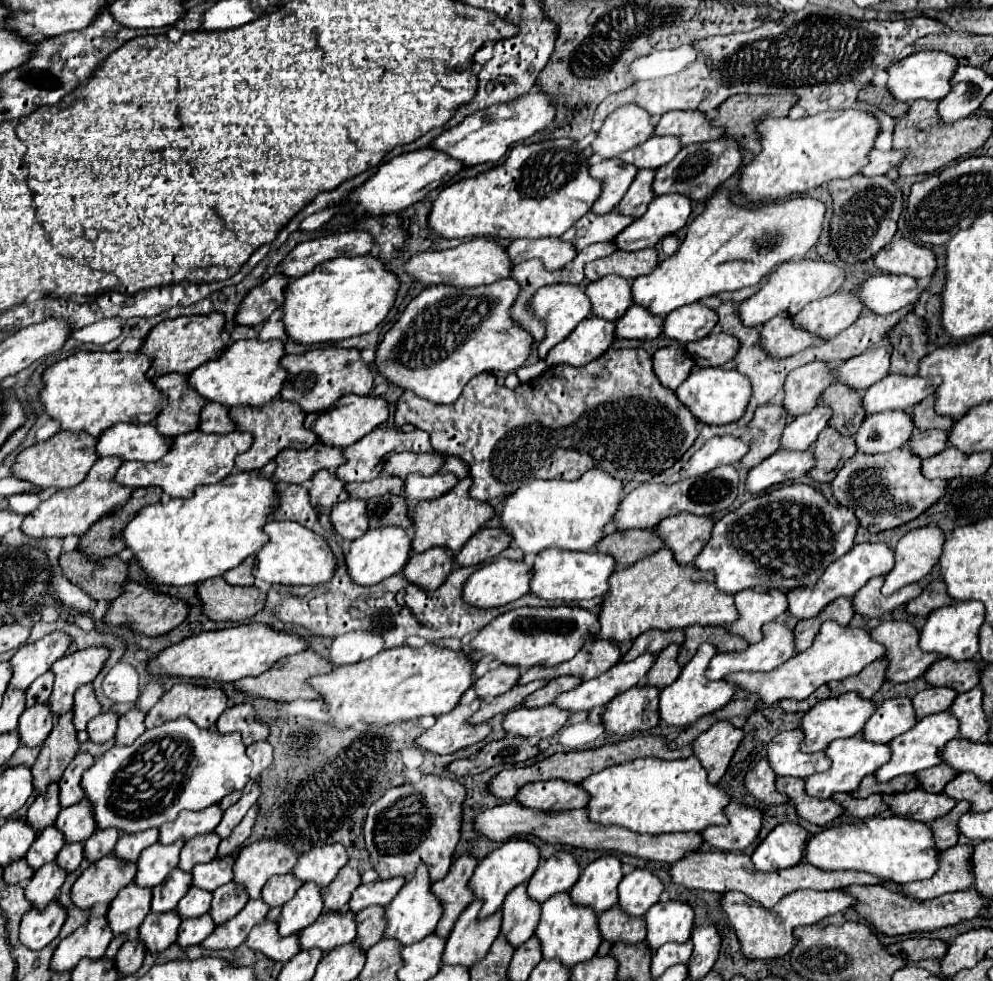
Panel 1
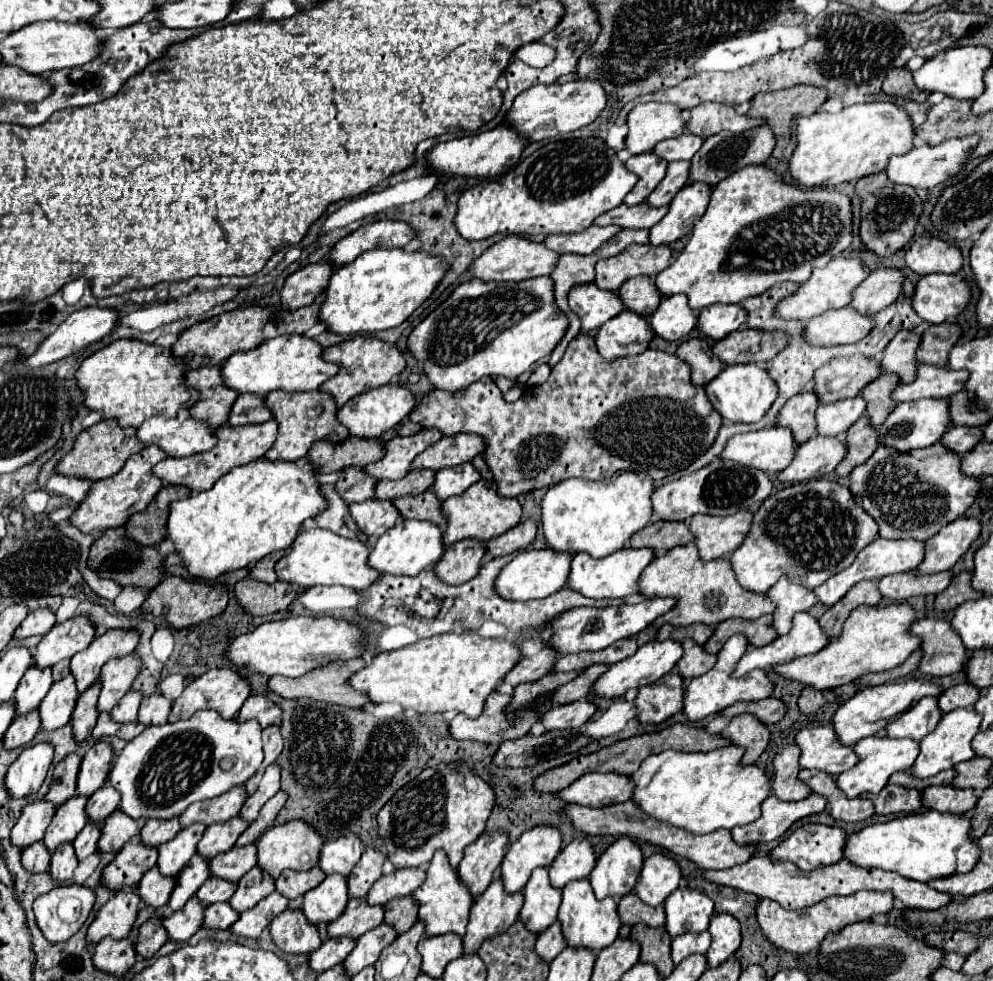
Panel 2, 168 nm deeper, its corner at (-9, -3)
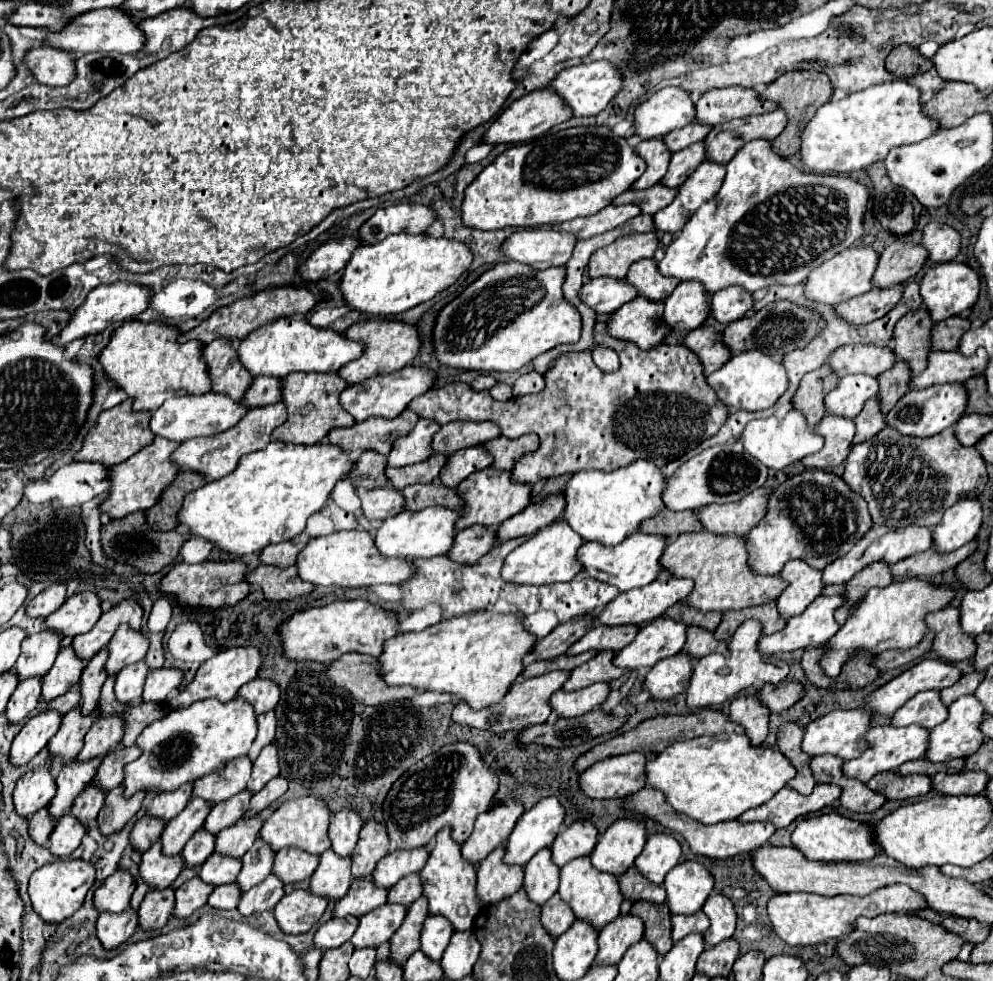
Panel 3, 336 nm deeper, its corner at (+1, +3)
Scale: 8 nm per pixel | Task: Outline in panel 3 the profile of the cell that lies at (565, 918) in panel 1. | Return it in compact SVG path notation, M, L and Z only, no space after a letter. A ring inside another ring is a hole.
M590 856L576 858L574 862L568 862L566 866L560 868L558 894L562 896L562 900L566 904L570 904L576 918L590 920L590 924L596 930L600 930L602 926L606 926L608 922L618 918L620 904L624 900L620 886L618 886L618 878L614 878L614 874L602 874L600 870L594 870L594 866L590 866Z

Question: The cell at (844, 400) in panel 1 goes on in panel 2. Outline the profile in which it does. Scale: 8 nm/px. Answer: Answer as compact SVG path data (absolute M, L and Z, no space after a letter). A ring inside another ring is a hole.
M880 374L868 386L860 390L860 396L866 400L866 416L872 428L878 428L886 416L894 410L894 402L890 400L890 392L896 388L898 378L894 374Z

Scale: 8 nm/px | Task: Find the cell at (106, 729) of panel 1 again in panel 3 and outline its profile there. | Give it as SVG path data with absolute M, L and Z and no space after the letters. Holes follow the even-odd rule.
M144 660L134 662L126 666L124 670L120 670L116 678L116 686L114 686L116 698L124 704L142 702L142 686L144 686L146 674L148 674L148 664Z

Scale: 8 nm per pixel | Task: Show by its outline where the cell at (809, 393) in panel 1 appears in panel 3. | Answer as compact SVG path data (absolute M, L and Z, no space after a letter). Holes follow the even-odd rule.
M876 344L842 346L830 354L830 368L838 372L840 378L846 374L880 376L882 372L890 370L894 362L896 362L894 350Z

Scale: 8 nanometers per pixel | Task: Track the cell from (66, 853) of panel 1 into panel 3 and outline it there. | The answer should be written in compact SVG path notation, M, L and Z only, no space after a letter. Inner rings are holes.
M86 784L86 790L82 790L82 794L78 794L78 800L72 806L72 814L88 826L98 816L104 798L106 798L104 790L96 790L94 784Z

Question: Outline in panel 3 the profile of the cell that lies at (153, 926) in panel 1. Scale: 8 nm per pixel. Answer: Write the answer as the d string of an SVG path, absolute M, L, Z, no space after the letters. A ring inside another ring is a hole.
M194 876L192 880L184 882L178 890L176 890L176 908L174 908L174 916L176 918L188 918L194 910L202 908L206 904L206 898L210 896L210 890L214 890L214 886L202 882L198 876Z

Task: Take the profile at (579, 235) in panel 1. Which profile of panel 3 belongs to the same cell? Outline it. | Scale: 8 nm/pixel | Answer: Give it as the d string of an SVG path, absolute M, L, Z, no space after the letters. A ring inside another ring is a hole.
M656 184L646 190L628 190L620 194L614 204L638 204L642 208L642 214L656 214L658 210L668 206L676 198L676 194L676 188Z

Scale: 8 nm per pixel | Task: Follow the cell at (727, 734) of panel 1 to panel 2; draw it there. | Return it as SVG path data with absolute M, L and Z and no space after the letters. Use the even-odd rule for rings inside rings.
M750 714L734 716L730 724L720 732L720 736L728 738L734 746L740 746L746 750L742 756L742 766L754 764L770 740L768 728Z

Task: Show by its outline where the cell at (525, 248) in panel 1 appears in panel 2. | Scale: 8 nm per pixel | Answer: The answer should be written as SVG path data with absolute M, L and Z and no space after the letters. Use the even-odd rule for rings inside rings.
M590 226L584 232L578 234L562 234L562 236L546 236L544 244L548 250L554 250L556 254L592 254L598 250L608 238L612 238L620 228L606 226Z

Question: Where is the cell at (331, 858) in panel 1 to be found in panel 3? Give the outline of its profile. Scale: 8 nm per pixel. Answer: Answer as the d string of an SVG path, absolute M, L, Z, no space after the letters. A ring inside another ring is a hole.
M354 808L340 810L338 814L332 816L330 822L330 840L332 840L332 850L340 856L352 854L356 842L358 842L358 832L362 830L362 816Z

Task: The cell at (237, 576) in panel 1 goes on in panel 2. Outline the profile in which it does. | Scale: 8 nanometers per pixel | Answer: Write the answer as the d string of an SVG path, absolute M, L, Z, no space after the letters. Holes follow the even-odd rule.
M274 552L272 556L264 556L264 560L258 560L252 568L250 568L250 578L260 580L264 584L272 584L276 582L276 572L274 572L274 564L284 556L284 552Z

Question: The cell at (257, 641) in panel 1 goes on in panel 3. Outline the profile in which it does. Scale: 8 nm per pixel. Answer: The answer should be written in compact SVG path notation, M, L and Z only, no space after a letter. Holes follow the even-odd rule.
M340 600L322 608L310 608L294 614L280 626L284 656L290 660L316 660L332 662L348 652L380 656L388 638L398 634L398 614L384 610L368 600Z

